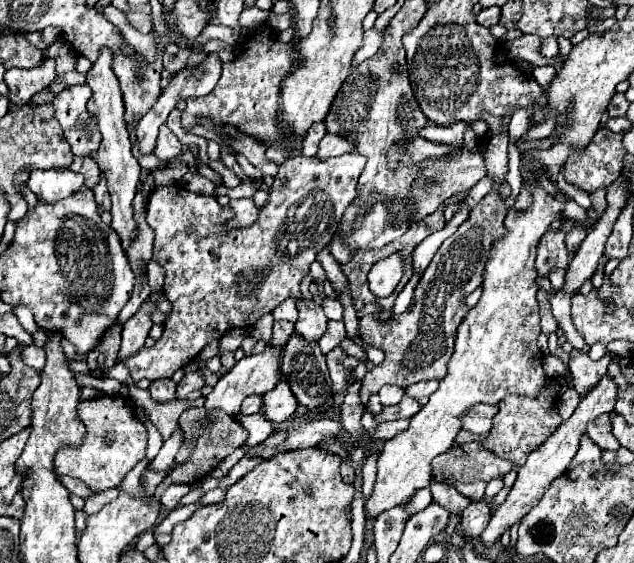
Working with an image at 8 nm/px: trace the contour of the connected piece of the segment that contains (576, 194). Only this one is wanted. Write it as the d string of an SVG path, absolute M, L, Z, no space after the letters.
M564 165L560 169L560 173L557 177L557 185L560 189L564 190L571 199L578 203L584 209L589 209L592 204L589 198L589 194L585 191L569 184L564 178Z

